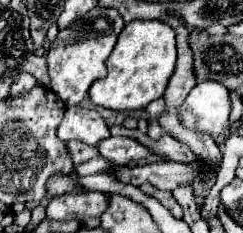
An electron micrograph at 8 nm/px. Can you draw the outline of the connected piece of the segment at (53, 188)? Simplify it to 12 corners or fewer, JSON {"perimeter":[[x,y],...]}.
{"perimeter":[[54,173],[48,179],[46,195],[88,191],[78,183],[78,175]]}

